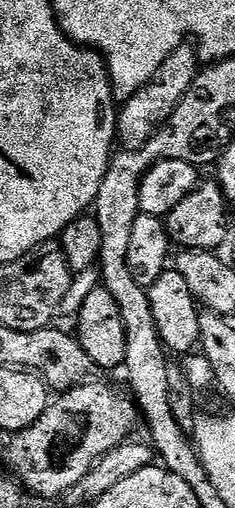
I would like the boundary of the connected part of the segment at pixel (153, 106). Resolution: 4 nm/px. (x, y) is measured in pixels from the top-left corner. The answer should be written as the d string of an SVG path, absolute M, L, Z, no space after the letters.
M184 43L177 47L177 51L173 51L173 55L169 55L169 59L165 59L165 63L161 63L157 75L153 75L147 85L142 85L128 101L122 102L117 113L117 141L124 150L140 149L167 124L173 111L177 111L182 103L185 91L189 91L197 72L195 63L199 63L200 59L196 46Z

